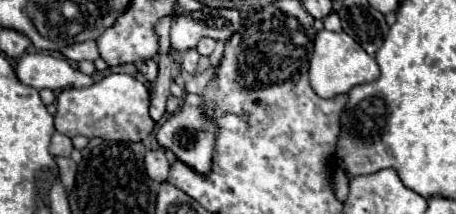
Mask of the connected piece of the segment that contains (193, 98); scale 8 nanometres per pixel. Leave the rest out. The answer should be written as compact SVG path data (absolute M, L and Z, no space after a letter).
M186 94L180 110L176 114L172 114L158 128L156 138L158 138L158 144L168 148L178 160L186 162L196 172L206 174L210 170L210 162L212 162L212 150L214 150L214 136L216 136L216 132L218 132L216 124L210 118L206 118L206 114L204 114L202 98L198 94Z

